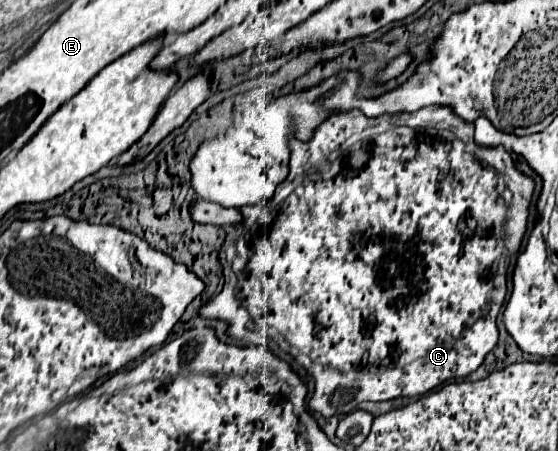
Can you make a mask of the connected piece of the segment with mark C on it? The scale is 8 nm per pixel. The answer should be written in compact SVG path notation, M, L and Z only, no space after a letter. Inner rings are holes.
M429 106L413 114L379 118L367 118L362 112L353 110L349 114L337 114L325 120L317 128L315 140L307 144L293 140L291 172L275 192L281 193L281 203L293 190L295 192L283 202L283 210L277 212L271 226L243 238L239 236L249 228L249 224L257 220L257 210L241 208L245 220L235 228L235 232L227 234L227 242L219 252L225 286L219 296L201 308L201 316L227 320L227 332L237 340L257 342L255 326L265 326L267 334L285 352L289 352L291 346L297 348L299 364L303 364L315 378L315 394L309 406L311 410L321 412L325 418L345 416L365 400L381 402L399 396L421 396L449 378L463 378L477 370L485 354L491 352L498 342L499 331L495 326L495 318L504 305L507 292L503 285L495 286L493 292L491 274L492 270L495 277L495 268L498 268L496 272L499 275L506 275L512 255L507 252L507 248L505 250L501 240L505 206L501 198L503 184L505 190L511 192L509 204L529 204L533 196L533 180L513 166L509 152L503 148L475 146L477 150L471 150L471 154L465 152L465 144L461 140L471 138L471 134L473 124L459 122L459 118L455 118L449 108ZM354 132L365 132L373 140L359 142L359 152L351 154L351 160L327 162L331 152L341 148L341 144ZM237 278L239 298L247 302L251 316L235 294Z

